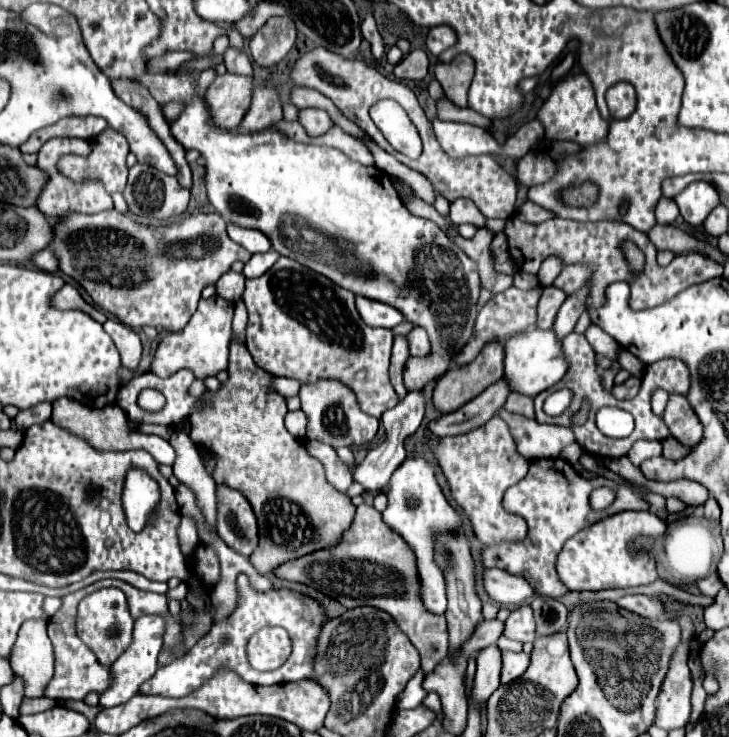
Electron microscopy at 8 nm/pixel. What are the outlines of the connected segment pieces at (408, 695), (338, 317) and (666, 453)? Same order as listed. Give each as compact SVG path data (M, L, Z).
M422 670L408 682L408 686L406 686L406 690L398 696L398 704L396 704L396 708L398 710L410 710L410 708L418 708L418 706L422 706L422 700L426 698L426 690L422 690L422 678L424 678L424 674L422 674Z
M282 256L260 278L246 280L242 294L248 308L246 346L254 362L270 374L296 378L300 384L324 376L348 382L360 408L380 418L384 410L398 404L388 376L394 334L386 328L366 326L354 298L350 290L334 286L326 276Z
M669 436L662 441L662 455L670 460L679 460L685 457L692 447L685 447L680 444L674 437Z

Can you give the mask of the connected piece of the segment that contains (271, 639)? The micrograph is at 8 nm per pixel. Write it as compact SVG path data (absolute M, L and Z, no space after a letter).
M268 626L258 630L250 642L250 662L252 668L268 672L280 668L292 652L292 642L288 632L278 626Z

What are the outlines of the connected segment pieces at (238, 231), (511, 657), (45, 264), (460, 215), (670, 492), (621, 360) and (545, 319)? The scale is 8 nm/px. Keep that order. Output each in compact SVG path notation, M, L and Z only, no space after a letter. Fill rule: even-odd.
M228 226L228 236L238 242L240 246L244 246L250 254L256 252L268 252L270 240L260 232L260 230L248 230L248 228L238 228L238 226Z
M504 652L502 658L504 658L504 662L502 662L502 684L510 684L510 682L518 680L530 666L530 656L526 656L524 652L520 652L520 654Z
M40 250L32 256L32 264L38 266L40 270L46 270L46 272L58 272L58 264L54 262L54 254L50 254L50 250Z
M458 198L450 204L450 218L454 224L470 222L478 228L482 228L486 224L486 216L482 216L482 212L476 208L476 204L468 198Z
M650 480L650 484L646 484L646 486L650 486L652 492L662 494L666 498L678 496L688 506L704 504L708 498L708 490L698 482L686 482L686 480L682 480L682 482L654 482L654 480Z
M618 350L618 364L624 368L624 370L628 370L630 374L634 374L634 376L638 376L638 378L642 378L642 372L644 372L644 364L634 356L634 354L630 354L628 350Z
M546 286L542 290L542 296L540 296L540 302L538 302L538 326L542 328L552 328L554 324L554 318L560 310L560 306L564 304L566 300L566 294L556 288L556 286Z

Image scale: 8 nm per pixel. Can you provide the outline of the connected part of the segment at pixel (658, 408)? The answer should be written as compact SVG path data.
M654 392L652 394L652 412L656 414L656 416L660 416L662 418L662 412L666 410L666 404L668 404L668 392Z

